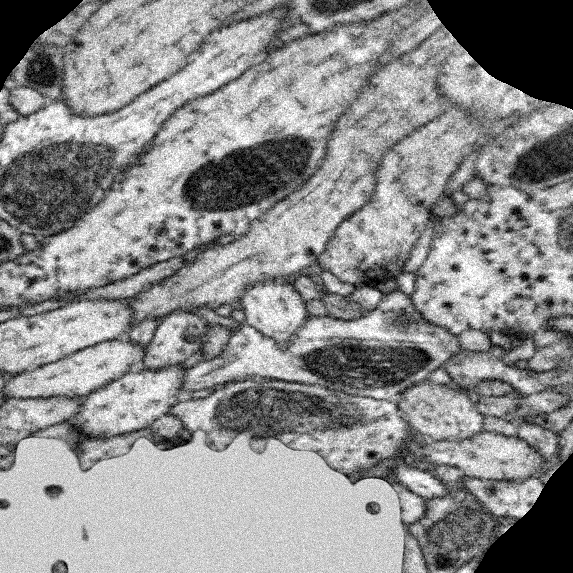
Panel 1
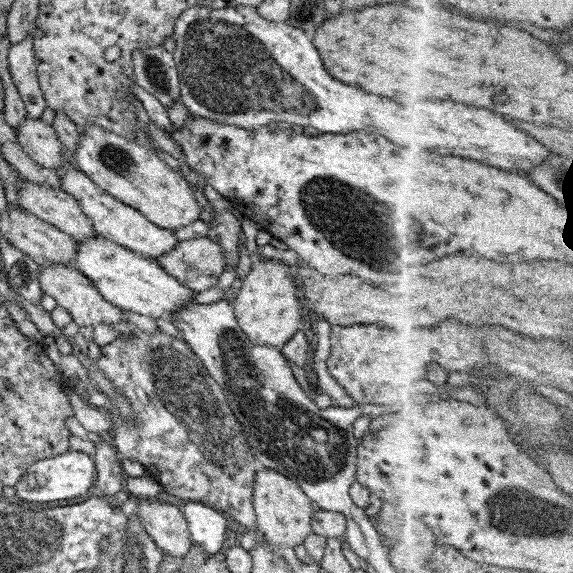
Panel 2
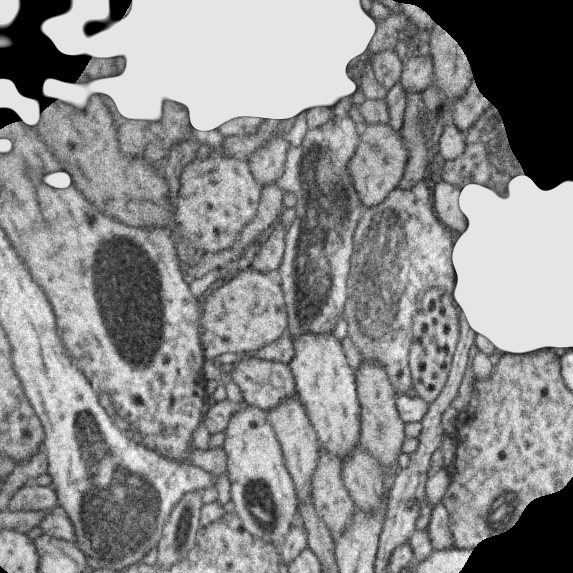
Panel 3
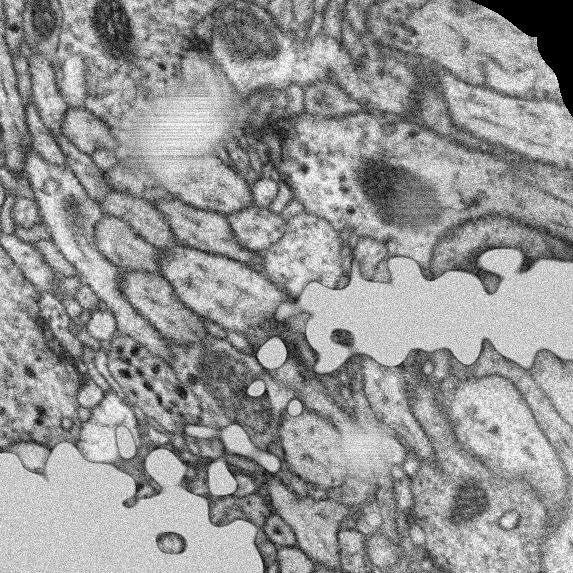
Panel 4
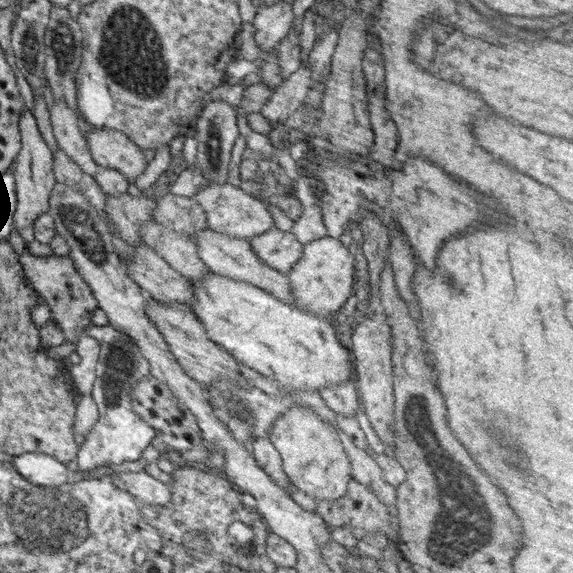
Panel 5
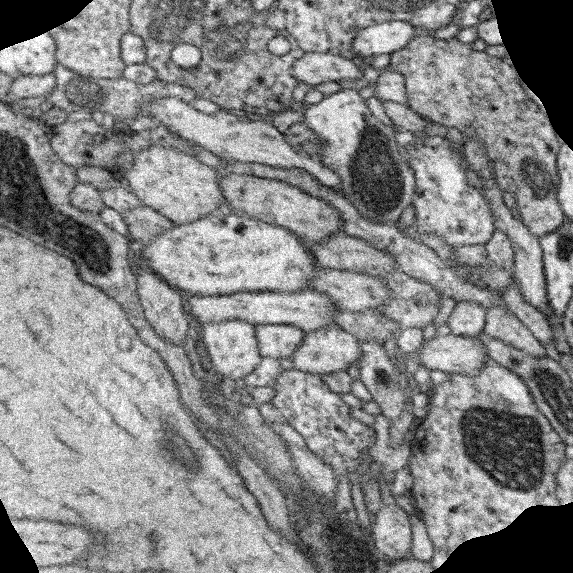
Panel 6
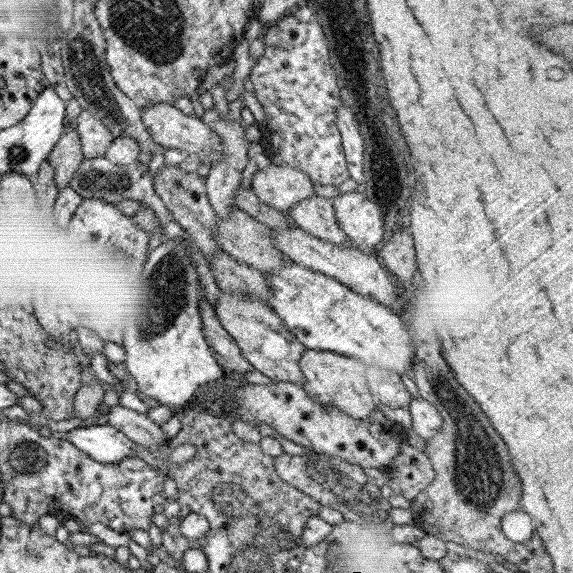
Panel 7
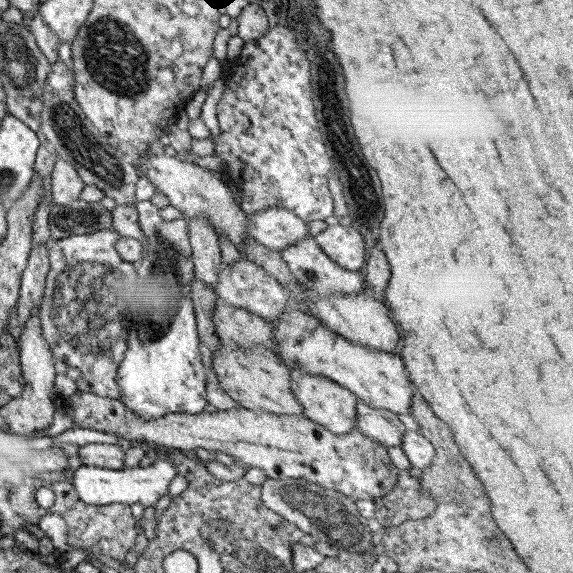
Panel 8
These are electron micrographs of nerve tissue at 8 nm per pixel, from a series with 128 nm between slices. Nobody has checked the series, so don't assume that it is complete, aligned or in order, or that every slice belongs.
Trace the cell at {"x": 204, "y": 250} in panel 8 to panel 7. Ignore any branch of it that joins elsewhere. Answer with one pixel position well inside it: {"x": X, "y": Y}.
{"x": 225, "y": 176}

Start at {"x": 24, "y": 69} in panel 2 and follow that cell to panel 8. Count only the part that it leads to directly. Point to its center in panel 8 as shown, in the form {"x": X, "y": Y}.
{"x": 66, "y": 185}

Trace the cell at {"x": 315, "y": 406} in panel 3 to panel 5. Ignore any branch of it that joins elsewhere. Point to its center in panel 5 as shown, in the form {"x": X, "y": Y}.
{"x": 298, "y": 351}

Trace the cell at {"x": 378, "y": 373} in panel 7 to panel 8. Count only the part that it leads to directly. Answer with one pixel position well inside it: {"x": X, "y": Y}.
{"x": 381, "y": 426}

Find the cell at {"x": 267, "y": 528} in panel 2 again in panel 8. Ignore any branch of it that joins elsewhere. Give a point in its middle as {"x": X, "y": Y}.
{"x": 329, "y": 405}

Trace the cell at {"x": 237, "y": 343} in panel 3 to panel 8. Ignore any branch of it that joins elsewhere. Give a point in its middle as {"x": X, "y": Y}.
{"x": 344, "y": 246}

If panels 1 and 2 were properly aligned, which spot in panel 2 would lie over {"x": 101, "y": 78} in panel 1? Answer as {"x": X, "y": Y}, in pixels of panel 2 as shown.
{"x": 344, "y": 47}

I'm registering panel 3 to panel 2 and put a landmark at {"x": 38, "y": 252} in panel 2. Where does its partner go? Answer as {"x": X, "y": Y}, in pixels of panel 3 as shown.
{"x": 385, "y": 509}

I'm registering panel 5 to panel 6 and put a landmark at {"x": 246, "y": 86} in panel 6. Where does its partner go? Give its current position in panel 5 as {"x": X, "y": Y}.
{"x": 204, "y": 498}

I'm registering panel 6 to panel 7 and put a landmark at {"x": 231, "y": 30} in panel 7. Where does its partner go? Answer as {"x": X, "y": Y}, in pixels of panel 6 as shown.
{"x": 422, "y": 466}

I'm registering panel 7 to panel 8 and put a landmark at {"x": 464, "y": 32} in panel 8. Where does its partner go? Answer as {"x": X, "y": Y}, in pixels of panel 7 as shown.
{"x": 494, "y": 7}

